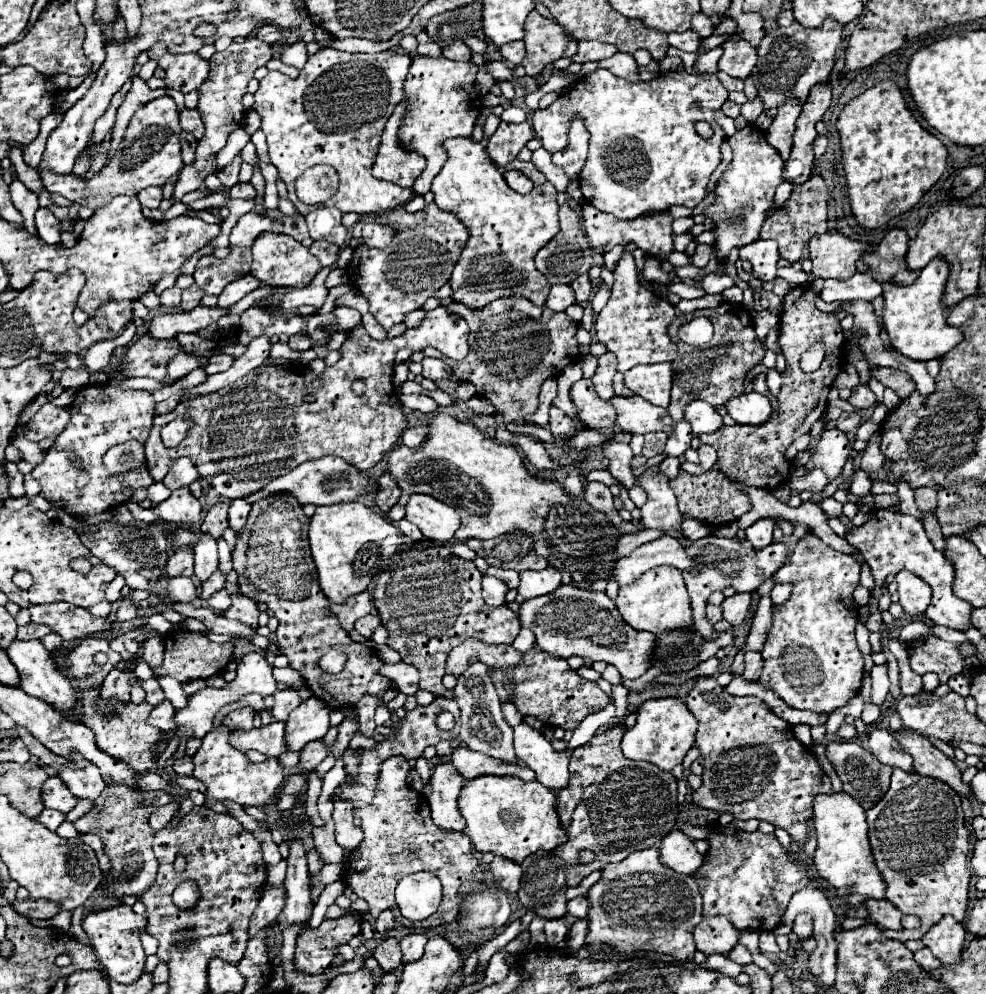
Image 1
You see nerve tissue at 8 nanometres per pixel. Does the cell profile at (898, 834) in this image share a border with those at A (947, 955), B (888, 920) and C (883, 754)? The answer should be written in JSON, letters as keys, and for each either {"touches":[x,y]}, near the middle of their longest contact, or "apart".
{"A":{"touches":[940,919]},"B":{"touches":[894,905]},"C":{"touches":[902,769]}}

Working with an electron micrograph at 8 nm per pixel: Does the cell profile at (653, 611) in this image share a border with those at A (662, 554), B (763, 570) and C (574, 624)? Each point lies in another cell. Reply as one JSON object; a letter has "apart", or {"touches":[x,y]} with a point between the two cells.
{"A":{"touches":[651,569]},"B":{"touches":[689,598]},"C":{"touches":[628,623]}}

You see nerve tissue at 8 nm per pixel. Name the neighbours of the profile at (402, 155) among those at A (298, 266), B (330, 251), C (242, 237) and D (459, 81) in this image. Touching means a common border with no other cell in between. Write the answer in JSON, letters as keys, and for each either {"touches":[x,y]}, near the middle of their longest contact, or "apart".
{"A":"apart","B":"apart","C":"apart","D":{"touches":[411,149]}}

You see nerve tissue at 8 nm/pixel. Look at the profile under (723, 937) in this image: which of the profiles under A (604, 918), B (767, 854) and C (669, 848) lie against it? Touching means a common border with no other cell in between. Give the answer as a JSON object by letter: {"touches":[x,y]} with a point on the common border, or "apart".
{"A":{"touches":[693,936]},"B":{"touches":[725,917]},"C":"apart"}

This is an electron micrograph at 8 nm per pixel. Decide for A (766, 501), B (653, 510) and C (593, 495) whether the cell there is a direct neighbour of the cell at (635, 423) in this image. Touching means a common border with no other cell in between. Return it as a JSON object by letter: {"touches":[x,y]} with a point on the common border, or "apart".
{"A":"apart","B":"apart","C":"apart"}

